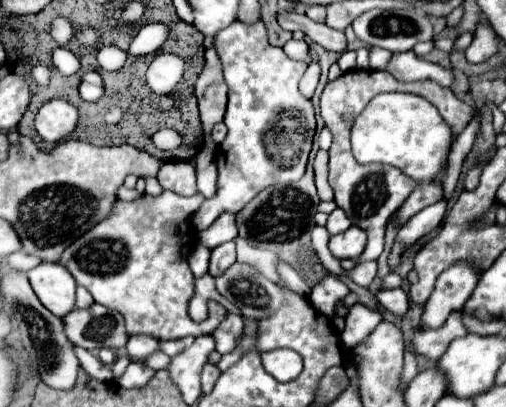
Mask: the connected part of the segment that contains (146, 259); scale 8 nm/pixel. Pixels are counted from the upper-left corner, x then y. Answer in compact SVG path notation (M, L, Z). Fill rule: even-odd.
M163 191L159 197L151 197L143 193L143 197L135 201L121 201L113 203L109 217L93 225L87 233L83 233L77 241L73 241L61 255L61 265L69 269L75 277L77 285L83 285L95 299L95 303L105 305L109 309L119 311L125 317L125 327L129 335L151 335L155 339L181 339L181 337L199 337L209 335L213 329L223 321L227 309L221 303L209 303L209 317L203 323L191 321L187 315L189 299L195 293L195 279L189 269L187 257L197 243L195 233L175 233L183 231L189 225L191 213L199 209L203 203L203 195L195 193L193 197L181 197L173 191Z

